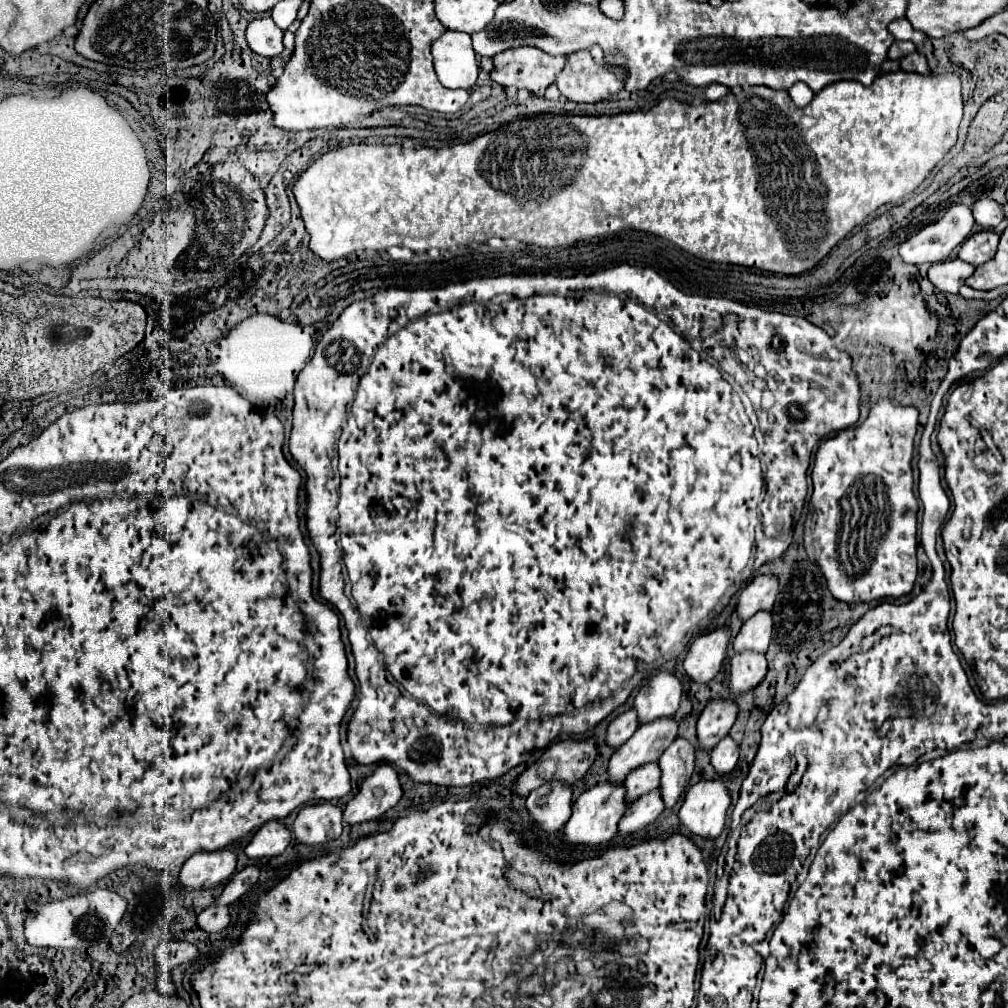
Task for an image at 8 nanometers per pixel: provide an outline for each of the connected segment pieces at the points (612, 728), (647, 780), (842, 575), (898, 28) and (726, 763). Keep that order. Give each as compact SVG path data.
M627 710L623 714L619 714L607 728L607 744L613 748L619 748L621 744L625 744L633 732L639 728L639 718L635 714L635 710Z
M649 762L639 766L637 770L633 770L627 778L625 778L625 788L627 788L627 800L633 802L639 796L659 788L659 778L661 778L661 770L659 764Z
M889 398L879 400L869 418L855 428L840 431L819 446L813 468L813 511L804 522L807 556L819 564L827 586L837 600L871 602L881 598L901 598L913 590L917 578L917 513L920 503L913 494L913 440L917 432L917 408L895 406Z
M897 18L897 20L893 20L893 22L887 26L887 30L889 30L897 40L909 40L909 42L913 42L913 44L921 44L921 42L927 40L927 36L925 36L923 32L917 32L917 30L911 28L911 24L907 22L907 18Z
M725 736L713 750L711 750L711 764L719 774L727 774L735 768L739 760L739 746L731 736Z

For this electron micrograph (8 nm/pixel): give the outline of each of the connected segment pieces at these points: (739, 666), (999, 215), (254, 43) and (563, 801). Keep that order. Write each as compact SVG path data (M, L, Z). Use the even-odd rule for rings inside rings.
M737 652L731 658L729 686L733 694L755 688L767 674L767 658L759 652Z
M981 198L973 204L973 216L979 226L995 228L1003 220L1003 210L1001 210L1001 204L997 204L995 200Z
M269 16L257 18L247 26L247 44L249 48L265 58L279 56L283 50L283 30L275 26Z
M561 780L547 782L527 796L527 810L547 832L557 832L571 816L573 788Z

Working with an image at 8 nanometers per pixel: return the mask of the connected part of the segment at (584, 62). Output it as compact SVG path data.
M581 50L581 52L567 56L567 64L565 64L563 72L557 76L555 84L557 84L559 92L571 102L601 102L601 100L617 94L625 86L625 82L612 72L611 67L627 69L626 62L619 52L613 55L604 55L603 63L599 64L591 58L589 50Z

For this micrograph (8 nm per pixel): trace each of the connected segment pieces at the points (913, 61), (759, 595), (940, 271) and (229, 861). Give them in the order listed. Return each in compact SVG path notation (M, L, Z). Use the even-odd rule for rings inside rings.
M913 52L913 54L907 54L905 58L901 58L901 70L907 70L907 72L919 72L919 74L929 74L929 66L927 66L927 58Z
M757 574L739 596L737 614L741 620L751 618L759 610L771 610L777 598L777 574Z
M955 258L955 260L943 260L929 268L929 280L935 288L941 292L957 294L959 288L965 284L965 280L973 274L973 266Z
M231 850L197 852L181 868L179 880L187 890L203 890L225 884L235 872L237 856Z

